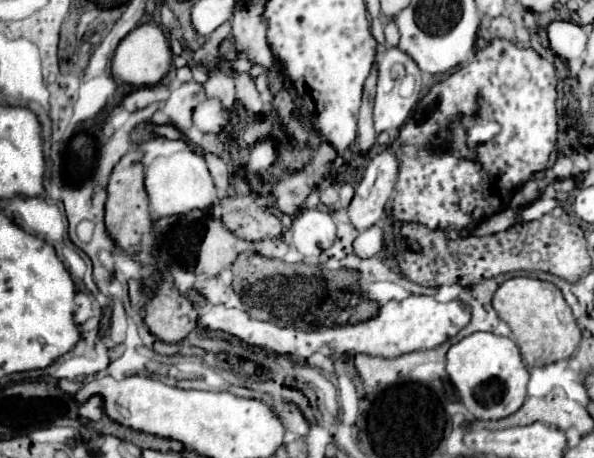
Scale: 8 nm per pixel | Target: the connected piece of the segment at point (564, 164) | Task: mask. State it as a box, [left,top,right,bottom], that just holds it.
[553,155,573,179]

